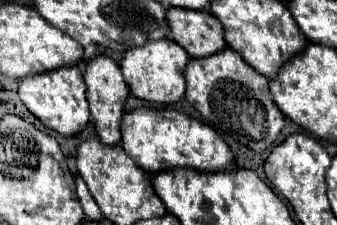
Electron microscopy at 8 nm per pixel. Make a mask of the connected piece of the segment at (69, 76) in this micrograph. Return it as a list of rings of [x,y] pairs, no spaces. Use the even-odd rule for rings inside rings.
[[[62,66],[62,68],[50,70],[50,72],[22,78],[18,96],[24,102],[24,106],[36,118],[40,118],[46,126],[50,126],[52,130],[56,130],[64,136],[72,136],[72,134],[80,132],[86,126],[86,122],[90,120],[90,110],[88,110],[88,100],[86,100],[84,90],[86,90],[86,84],[84,84],[84,76],[82,76],[80,68]]]

